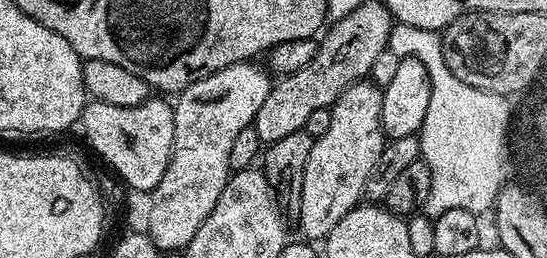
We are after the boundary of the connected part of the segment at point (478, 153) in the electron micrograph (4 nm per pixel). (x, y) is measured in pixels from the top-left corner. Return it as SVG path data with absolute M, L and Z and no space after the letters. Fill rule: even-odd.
M403 24L393 25L388 36L387 49L393 50L400 58L417 58L428 73L430 100L426 104L426 116L418 131L420 158L431 174L428 197L422 203L423 213L435 219L450 209L466 209L477 216L491 211L496 201L496 193L505 181L504 137L508 134L508 121L512 118L512 110L508 107L509 99L503 94L495 94L492 90L472 87L454 76L447 68L443 40L437 31Z

